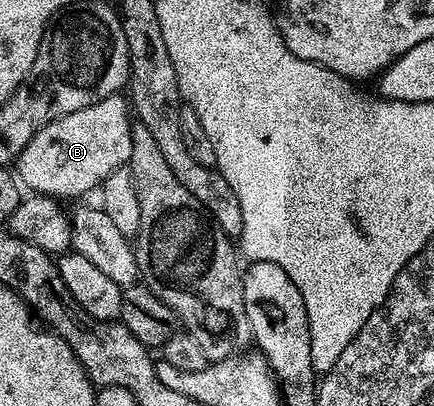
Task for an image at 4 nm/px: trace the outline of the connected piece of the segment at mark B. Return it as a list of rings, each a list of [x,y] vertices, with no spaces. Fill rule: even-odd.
[[[122,95],[105,97],[80,111],[57,117],[24,147],[16,162],[16,176],[34,195],[82,197],[101,186],[112,171],[123,168],[132,155],[132,109]]]

